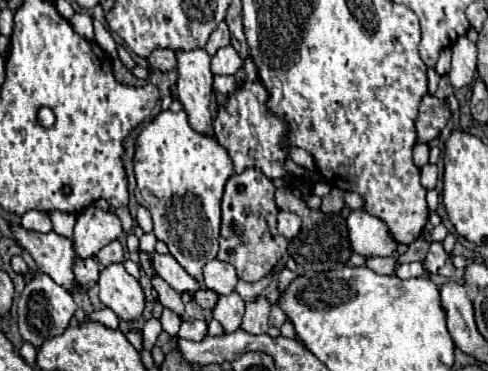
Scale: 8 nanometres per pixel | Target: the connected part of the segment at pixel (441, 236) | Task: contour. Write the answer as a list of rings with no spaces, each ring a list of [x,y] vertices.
[[[441,223],[430,232],[423,231],[421,237],[426,241],[430,241],[430,243],[434,241],[443,242],[447,234],[447,228]]]

